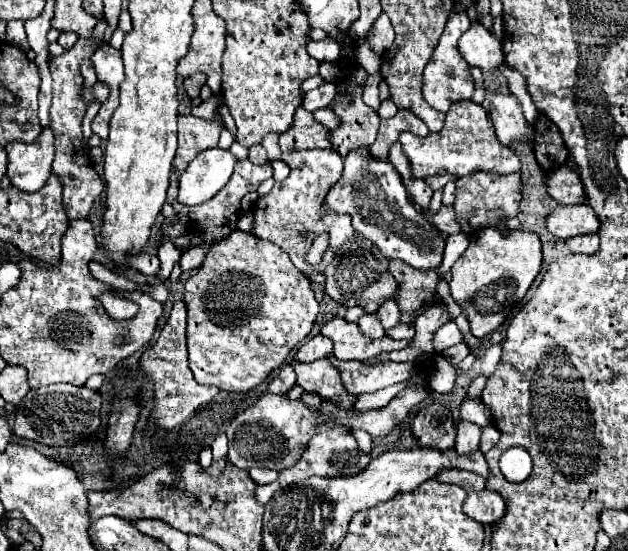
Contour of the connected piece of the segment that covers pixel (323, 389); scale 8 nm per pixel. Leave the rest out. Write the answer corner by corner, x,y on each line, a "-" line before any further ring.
315,360
315,362
291,362
291,366
297,372
297,384
311,394
319,394
323,400
329,400
341,408
353,408
355,396
351,396
345,386
341,384
339,370
327,360

